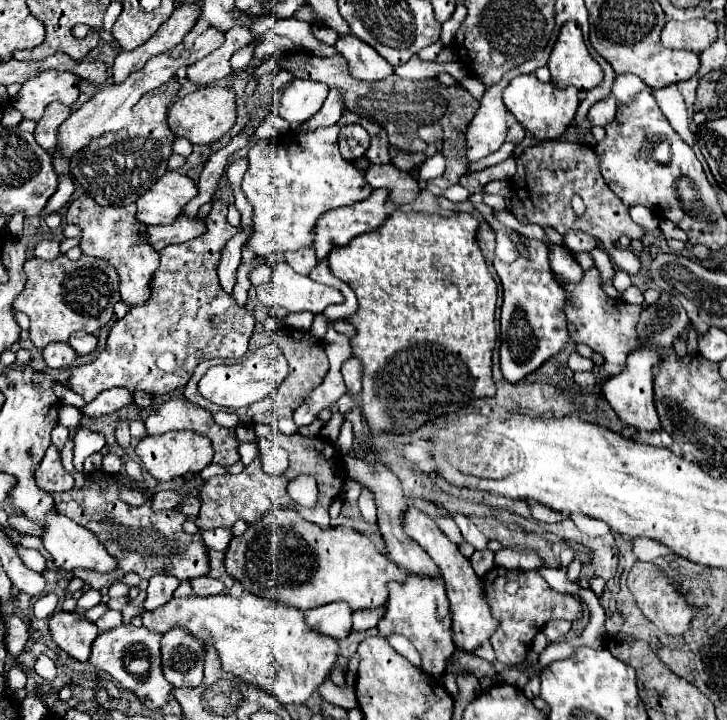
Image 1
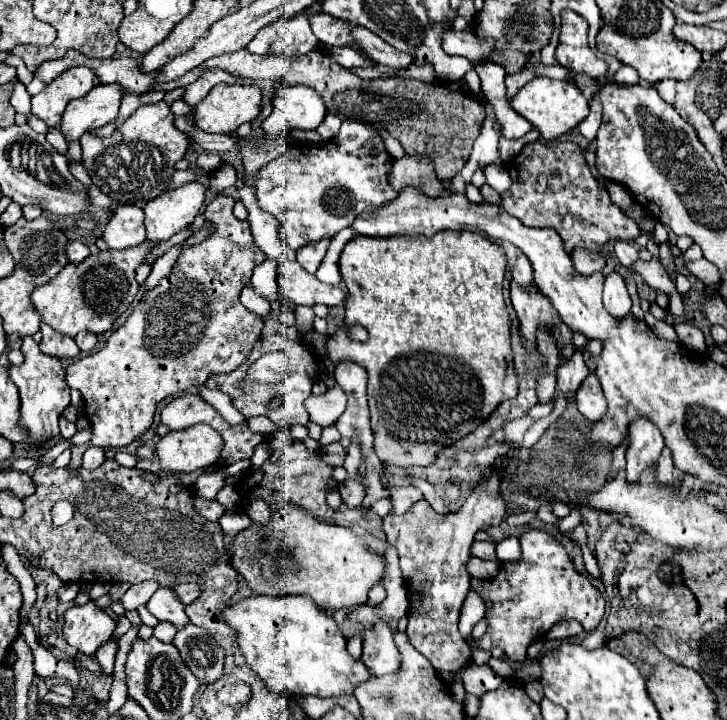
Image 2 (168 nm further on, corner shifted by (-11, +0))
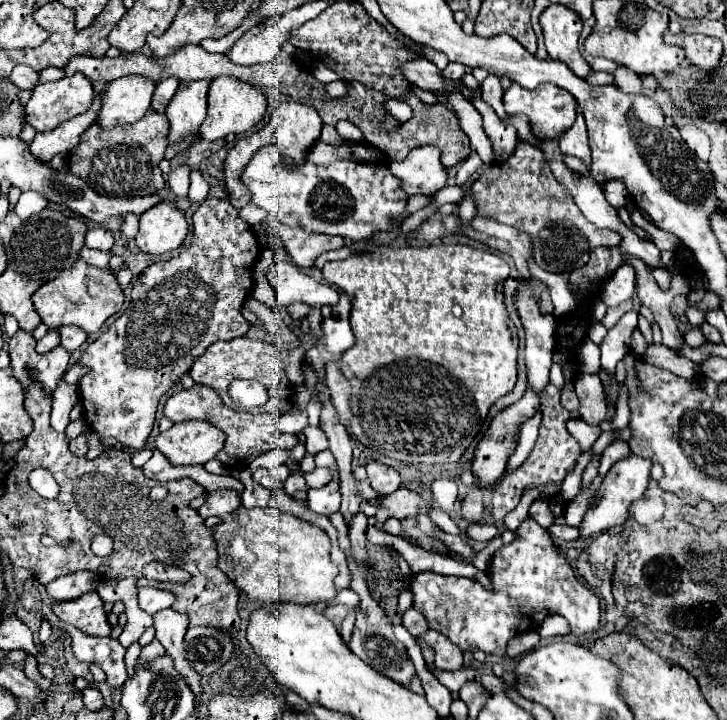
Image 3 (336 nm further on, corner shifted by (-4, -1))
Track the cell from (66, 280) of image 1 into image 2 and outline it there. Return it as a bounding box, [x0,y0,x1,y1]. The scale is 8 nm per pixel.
[33,240,155,336]

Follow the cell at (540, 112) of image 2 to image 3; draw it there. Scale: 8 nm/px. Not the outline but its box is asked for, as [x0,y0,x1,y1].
[504,83,576,139]

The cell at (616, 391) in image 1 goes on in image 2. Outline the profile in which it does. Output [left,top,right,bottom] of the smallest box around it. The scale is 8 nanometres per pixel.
[625,418,665,482]

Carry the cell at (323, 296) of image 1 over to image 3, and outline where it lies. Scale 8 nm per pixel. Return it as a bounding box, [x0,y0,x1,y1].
[268,261,338,307]

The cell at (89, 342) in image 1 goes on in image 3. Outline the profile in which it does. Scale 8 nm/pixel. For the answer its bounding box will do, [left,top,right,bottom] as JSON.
[58,325,88,353]

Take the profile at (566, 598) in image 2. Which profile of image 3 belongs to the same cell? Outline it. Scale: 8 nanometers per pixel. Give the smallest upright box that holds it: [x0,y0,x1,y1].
[412,517,600,655]

